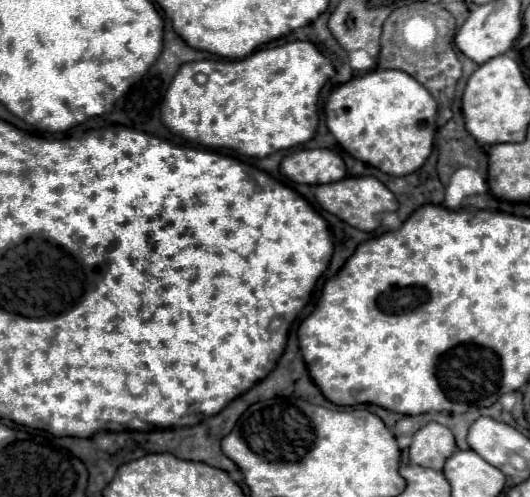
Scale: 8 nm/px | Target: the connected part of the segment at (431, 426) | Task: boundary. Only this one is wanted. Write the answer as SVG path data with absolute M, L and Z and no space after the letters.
M428 423L422 427L410 445L410 461L422 467L442 471L448 455L456 451L454 435L440 423Z

